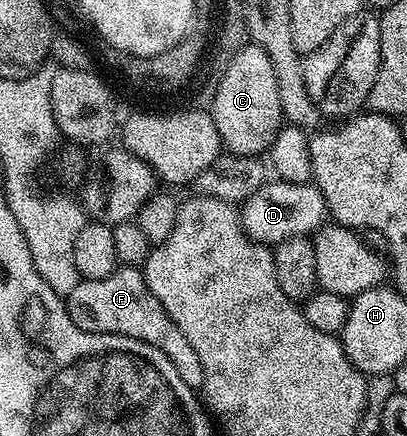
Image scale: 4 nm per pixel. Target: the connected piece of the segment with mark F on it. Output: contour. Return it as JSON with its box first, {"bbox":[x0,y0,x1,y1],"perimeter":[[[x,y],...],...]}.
{"bbox":[65,265,204,391],"perimeter":[[[119,265],[112,276],[104,276],[104,280],[79,280],[76,288],[65,295],[66,314],[74,325],[75,331],[87,330],[97,334],[119,334],[132,340],[140,340],[168,356],[180,372],[180,380],[195,391],[201,391],[204,384],[204,368],[200,364],[200,356],[196,356],[196,348],[188,344],[188,336],[176,328],[172,316],[164,312],[164,304],[152,296],[152,288],[148,288],[145,273],[136,266]]]}

